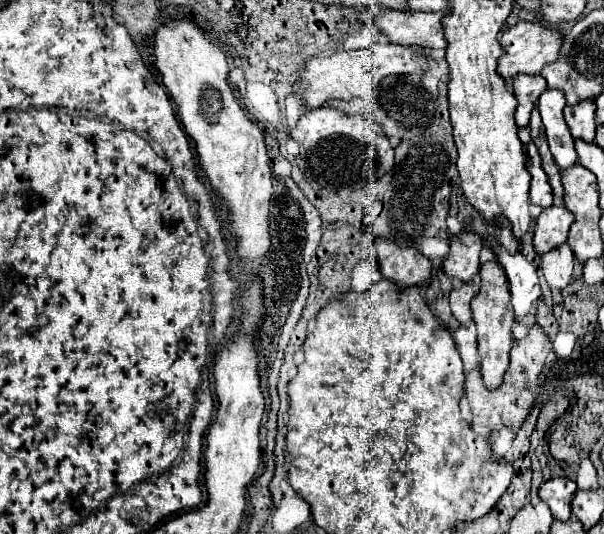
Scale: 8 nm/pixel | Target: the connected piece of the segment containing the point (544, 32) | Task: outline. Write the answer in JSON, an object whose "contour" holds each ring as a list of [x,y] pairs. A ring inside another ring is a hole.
{"contour":[[[518,22],[512,28],[508,28],[500,36],[500,44],[504,48],[504,54],[498,62],[498,73],[502,78],[514,78],[516,74],[538,74],[546,64],[552,64],[560,58],[560,50],[564,44],[564,34],[560,34],[556,28],[552,28],[546,22]]]}

